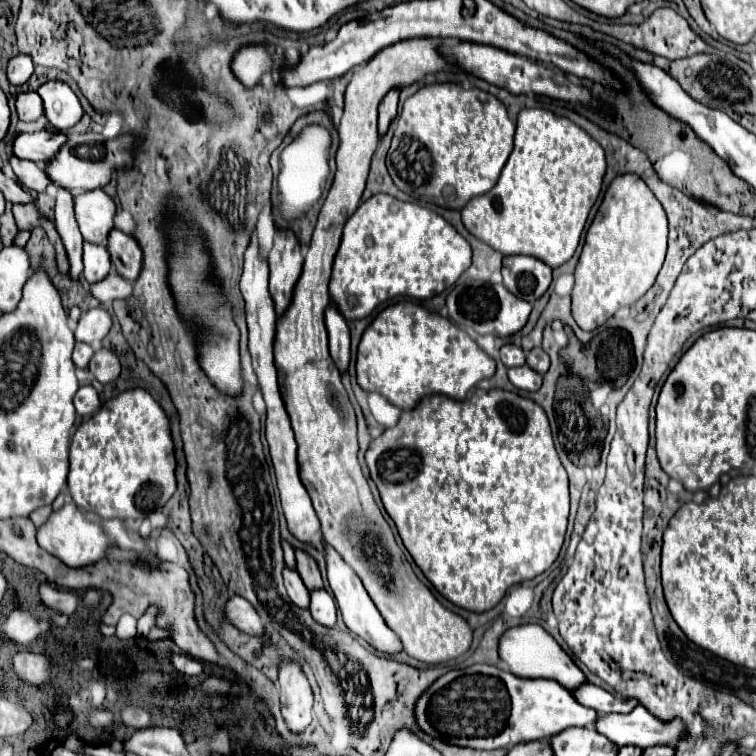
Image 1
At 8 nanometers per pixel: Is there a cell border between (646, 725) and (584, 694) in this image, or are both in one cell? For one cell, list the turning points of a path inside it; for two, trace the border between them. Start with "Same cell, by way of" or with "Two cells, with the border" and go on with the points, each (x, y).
Two cells, with the border (598, 715), (610, 713), (629, 713), (633, 708), (635, 708), (635, 706), (638, 705)

